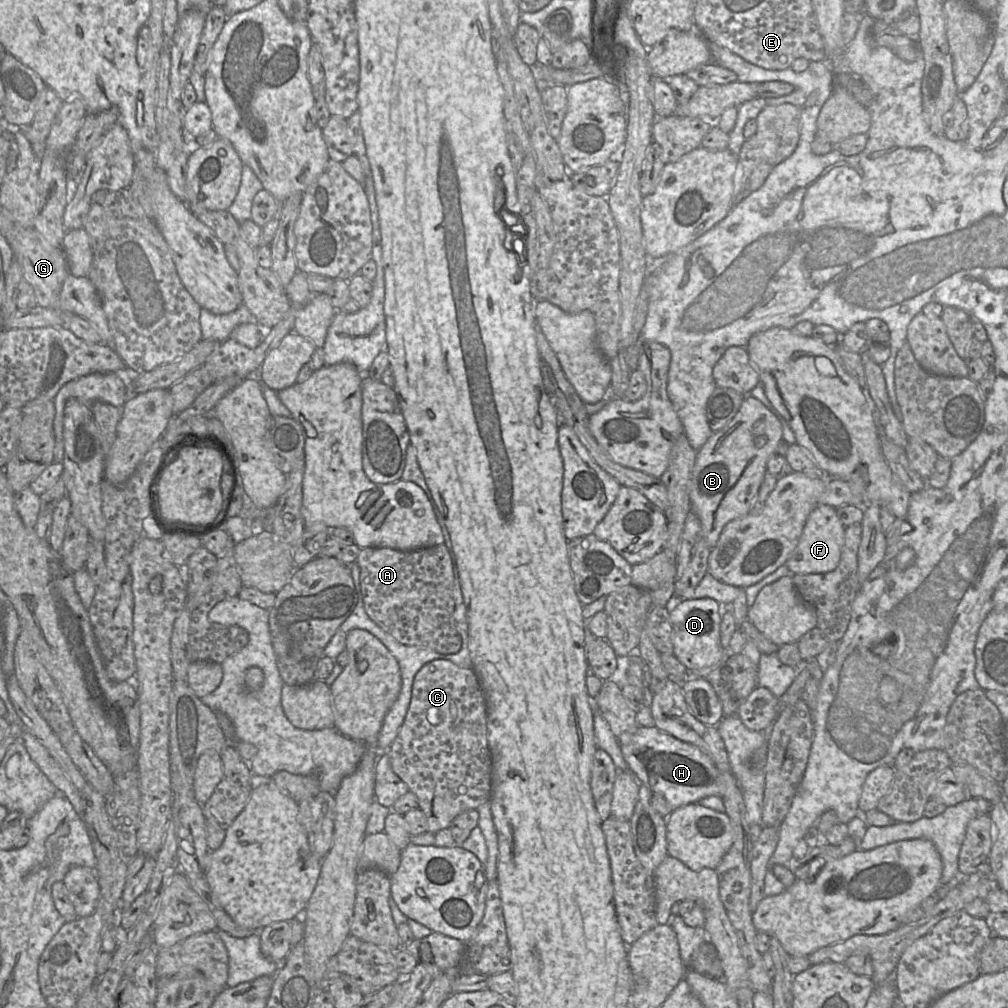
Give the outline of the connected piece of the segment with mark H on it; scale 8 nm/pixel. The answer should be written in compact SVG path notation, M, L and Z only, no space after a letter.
M638 727L629 742L619 742L619 745L627 769L652 793L661 794L671 807L671 812L708 796L721 797L724 793L722 773L708 755L697 746L683 742L657 727Z

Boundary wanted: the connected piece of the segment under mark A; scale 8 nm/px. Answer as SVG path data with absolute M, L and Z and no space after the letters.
M444 544L411 552L363 548L355 564L360 569L359 597L369 618L399 643L455 654L462 646L455 618L454 571Z

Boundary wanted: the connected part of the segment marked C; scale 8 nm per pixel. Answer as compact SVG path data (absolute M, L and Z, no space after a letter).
M434 660L422 666L414 676L407 713L387 754L393 771L417 797L418 808L427 820L428 832L435 834L446 829L462 812L489 802L492 763L487 722L486 699L471 668L458 667L447 660Z

